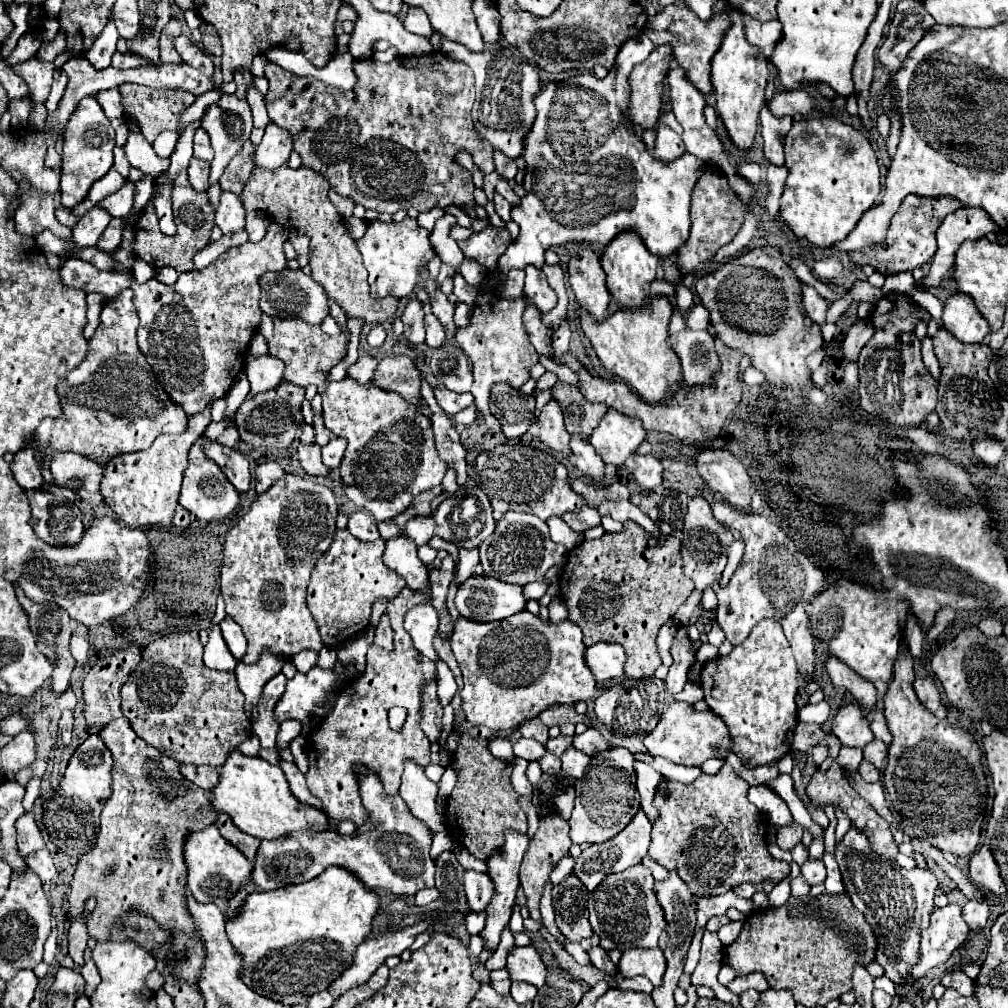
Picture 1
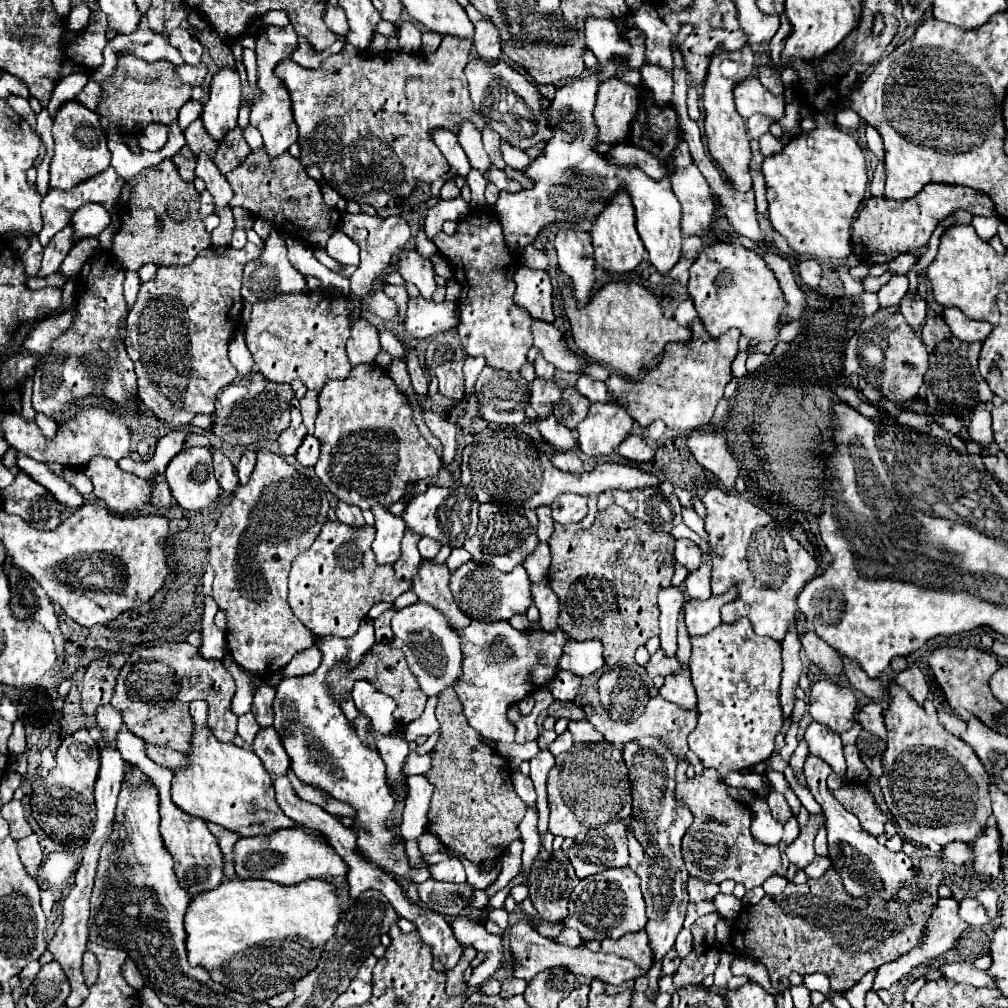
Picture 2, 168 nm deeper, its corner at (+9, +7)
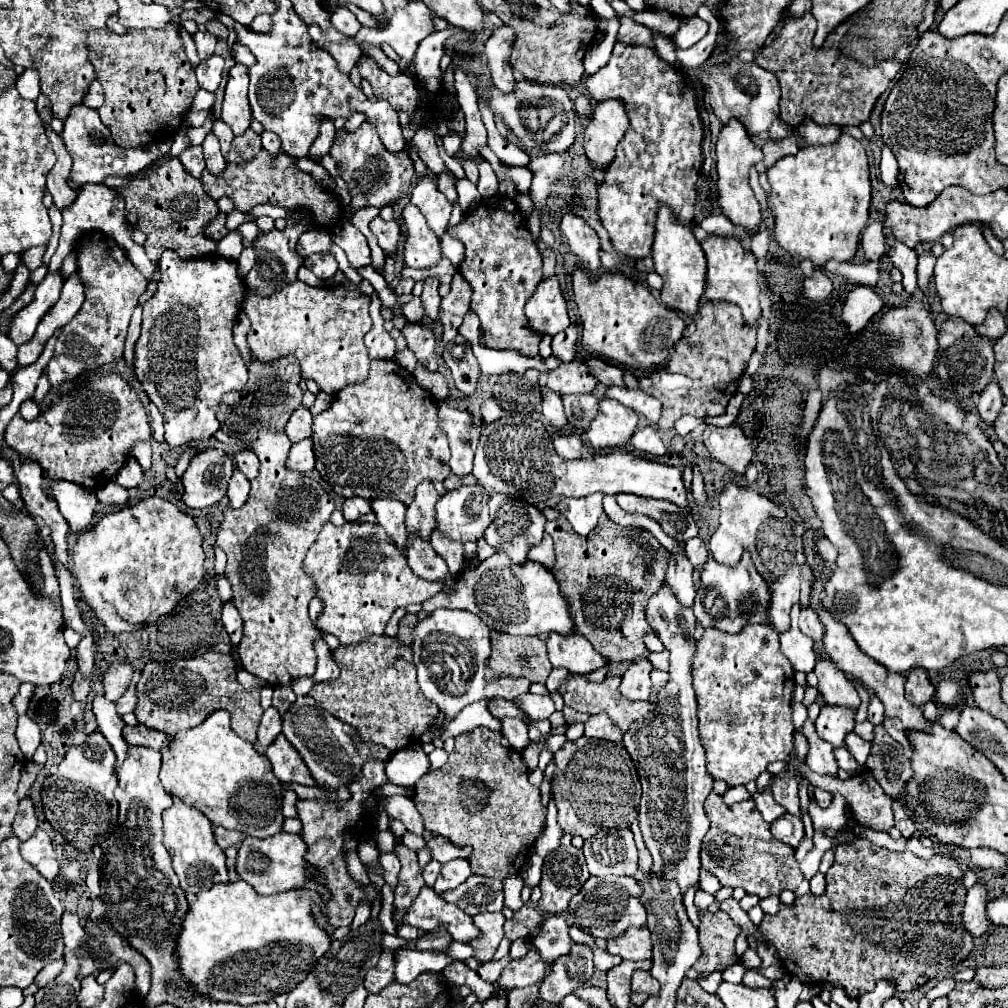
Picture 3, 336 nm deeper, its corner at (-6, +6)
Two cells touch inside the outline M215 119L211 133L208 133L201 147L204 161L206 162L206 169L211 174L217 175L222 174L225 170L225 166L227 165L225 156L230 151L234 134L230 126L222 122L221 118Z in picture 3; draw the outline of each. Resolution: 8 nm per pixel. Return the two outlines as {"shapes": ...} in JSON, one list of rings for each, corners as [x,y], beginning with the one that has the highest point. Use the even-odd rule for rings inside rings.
{"shapes":[[[[215,118],[214,125],[212,125],[211,133],[218,138],[221,152],[225,157],[231,148],[231,143],[234,138],[234,134],[232,133],[232,129],[228,124],[222,122],[221,118]]],[[[208,133],[204,142],[202,142],[202,151],[204,155],[204,161],[206,162],[206,169],[211,174],[222,174],[227,165],[227,160],[221,152],[221,146],[218,138],[212,133]]]]}

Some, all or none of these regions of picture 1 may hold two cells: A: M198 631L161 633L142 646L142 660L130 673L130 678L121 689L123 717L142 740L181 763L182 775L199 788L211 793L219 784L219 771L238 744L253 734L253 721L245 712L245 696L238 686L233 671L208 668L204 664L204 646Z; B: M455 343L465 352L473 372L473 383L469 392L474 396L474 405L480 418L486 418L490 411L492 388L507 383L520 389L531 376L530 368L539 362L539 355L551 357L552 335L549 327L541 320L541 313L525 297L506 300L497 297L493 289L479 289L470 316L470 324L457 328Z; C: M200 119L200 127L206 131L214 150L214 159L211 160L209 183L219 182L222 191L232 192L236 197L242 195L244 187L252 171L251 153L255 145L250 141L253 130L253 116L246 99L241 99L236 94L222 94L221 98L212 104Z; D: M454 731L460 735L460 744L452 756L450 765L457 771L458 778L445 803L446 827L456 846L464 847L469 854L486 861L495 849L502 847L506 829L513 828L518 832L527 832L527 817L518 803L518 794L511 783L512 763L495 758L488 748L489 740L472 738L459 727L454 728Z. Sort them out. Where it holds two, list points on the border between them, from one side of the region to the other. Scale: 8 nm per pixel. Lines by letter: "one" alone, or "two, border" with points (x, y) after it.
A: two, border (181, 763), (204, 764), (217, 769)
B: two, border (526, 300), (522, 313), (522, 325), (529, 342), (538, 355)
C: two, border (249, 139), (225, 165), (218, 178), (219, 181)
D: one

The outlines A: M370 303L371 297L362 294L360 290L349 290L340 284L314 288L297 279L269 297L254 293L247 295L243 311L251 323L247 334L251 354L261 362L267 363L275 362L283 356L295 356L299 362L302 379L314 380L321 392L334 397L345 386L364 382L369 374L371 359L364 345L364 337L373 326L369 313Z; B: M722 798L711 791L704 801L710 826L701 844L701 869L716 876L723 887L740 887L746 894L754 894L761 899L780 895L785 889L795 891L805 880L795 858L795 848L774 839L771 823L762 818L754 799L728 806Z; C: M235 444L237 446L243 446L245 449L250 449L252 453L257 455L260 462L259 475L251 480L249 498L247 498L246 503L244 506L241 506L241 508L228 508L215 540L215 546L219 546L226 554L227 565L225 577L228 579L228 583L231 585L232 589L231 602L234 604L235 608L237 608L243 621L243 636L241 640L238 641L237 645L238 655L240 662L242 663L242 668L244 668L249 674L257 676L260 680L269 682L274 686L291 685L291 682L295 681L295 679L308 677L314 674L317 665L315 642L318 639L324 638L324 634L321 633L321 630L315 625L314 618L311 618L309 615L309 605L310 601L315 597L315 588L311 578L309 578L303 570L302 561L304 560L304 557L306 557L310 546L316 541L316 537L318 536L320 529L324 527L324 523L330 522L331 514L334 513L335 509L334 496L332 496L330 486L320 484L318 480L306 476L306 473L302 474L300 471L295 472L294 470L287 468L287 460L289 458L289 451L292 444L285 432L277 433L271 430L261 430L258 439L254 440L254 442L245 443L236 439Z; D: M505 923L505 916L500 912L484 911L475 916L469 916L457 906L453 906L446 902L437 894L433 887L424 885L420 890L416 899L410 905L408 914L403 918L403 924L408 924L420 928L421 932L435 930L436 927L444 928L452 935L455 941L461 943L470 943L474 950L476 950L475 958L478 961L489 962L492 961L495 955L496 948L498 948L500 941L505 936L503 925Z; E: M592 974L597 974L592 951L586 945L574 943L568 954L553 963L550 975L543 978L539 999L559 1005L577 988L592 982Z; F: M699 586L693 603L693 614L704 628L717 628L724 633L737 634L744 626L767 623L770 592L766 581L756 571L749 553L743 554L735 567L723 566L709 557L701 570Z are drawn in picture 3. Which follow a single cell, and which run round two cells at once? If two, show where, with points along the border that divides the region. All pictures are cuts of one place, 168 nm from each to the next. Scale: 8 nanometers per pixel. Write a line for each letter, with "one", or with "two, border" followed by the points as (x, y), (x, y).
A: one
B: one
C: one
D: two, border (473, 917), (471, 919), (480, 930), (480, 934), (469, 942)
E: one
F: one

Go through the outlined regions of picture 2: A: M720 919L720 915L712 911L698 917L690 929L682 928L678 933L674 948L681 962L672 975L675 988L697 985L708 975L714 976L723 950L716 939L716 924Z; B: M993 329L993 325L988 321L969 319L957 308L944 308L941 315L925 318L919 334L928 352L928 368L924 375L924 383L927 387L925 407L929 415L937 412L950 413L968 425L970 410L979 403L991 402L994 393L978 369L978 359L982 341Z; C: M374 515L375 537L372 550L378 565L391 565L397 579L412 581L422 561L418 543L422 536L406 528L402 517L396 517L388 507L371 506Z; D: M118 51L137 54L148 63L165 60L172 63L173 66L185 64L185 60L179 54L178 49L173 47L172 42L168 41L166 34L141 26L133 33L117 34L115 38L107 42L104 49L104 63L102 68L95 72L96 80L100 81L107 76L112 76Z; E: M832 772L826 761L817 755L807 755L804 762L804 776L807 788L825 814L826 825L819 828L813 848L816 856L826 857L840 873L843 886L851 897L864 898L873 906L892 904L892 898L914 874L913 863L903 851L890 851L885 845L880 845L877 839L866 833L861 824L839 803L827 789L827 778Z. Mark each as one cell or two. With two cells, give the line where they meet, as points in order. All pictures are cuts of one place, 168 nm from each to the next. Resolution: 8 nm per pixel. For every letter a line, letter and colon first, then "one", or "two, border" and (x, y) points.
A: two, border (690, 929), (692, 936), (691, 949), (681, 958)
B: two, border (942, 314), (941, 316), (948, 329), (959, 340), (981, 342)
C: two, border (405, 527), (400, 538), (399, 555), (392, 566)
D: one
E: two, border (825, 826), (827, 841), (828, 855)

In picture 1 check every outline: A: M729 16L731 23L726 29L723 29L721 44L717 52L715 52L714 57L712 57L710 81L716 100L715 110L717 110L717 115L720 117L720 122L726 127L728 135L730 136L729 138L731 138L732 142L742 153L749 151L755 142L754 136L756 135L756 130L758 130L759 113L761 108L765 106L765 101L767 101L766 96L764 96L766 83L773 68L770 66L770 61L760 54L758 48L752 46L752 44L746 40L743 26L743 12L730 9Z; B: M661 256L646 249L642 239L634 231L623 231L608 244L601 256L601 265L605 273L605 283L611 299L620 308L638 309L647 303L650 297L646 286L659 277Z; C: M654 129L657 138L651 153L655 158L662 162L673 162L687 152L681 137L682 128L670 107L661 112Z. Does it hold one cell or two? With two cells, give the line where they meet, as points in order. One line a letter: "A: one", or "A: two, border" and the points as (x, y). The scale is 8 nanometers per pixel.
A: one
B: one
C: two, border (655, 129), (659, 125), (666, 125), (672, 127), (680, 134)

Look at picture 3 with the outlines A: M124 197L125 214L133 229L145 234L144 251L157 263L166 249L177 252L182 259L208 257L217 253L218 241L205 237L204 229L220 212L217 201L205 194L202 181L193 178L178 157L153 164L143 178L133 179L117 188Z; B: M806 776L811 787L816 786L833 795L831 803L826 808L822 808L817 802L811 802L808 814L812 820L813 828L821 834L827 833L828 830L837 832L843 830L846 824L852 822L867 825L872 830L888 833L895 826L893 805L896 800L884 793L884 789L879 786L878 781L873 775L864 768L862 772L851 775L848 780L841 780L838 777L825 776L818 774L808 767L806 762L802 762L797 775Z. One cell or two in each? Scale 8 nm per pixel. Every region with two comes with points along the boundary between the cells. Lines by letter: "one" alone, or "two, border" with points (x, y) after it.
A: one
B: two, border (833, 795), (836, 792), (839, 793), (845, 800), (851, 811), (852, 819)

